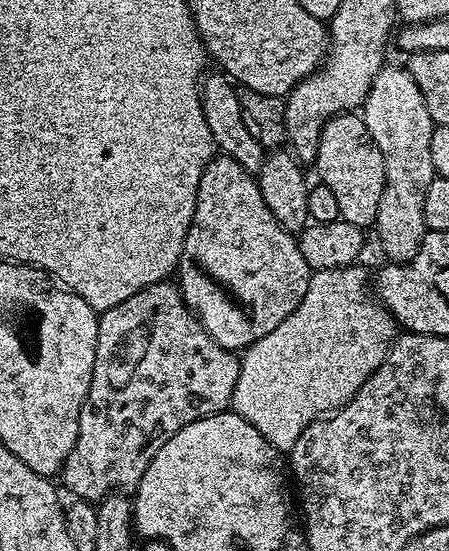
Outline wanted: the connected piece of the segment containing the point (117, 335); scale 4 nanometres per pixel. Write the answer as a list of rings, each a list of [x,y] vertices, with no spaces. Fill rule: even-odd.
[[[167,279],[152,283],[148,287],[136,291],[136,295],[124,299],[124,303],[116,303],[116,307],[101,310],[98,319],[98,334],[96,335],[96,363],[92,367],[92,383],[88,387],[84,407],[80,407],[80,431],[76,435],[76,443],[72,447],[68,459],[62,465],[60,480],[62,480],[63,486],[61,485],[61,488],[63,490],[66,488],[68,492],[74,493],[70,495],[77,500],[91,503],[102,501],[110,493],[137,489],[144,471],[148,471],[148,463],[152,463],[152,459],[156,459],[156,451],[160,451],[160,447],[164,447],[164,443],[168,443],[168,439],[172,439],[172,435],[176,435],[176,431],[188,427],[188,423],[196,423],[196,419],[211,417],[213,413],[225,413],[231,408],[230,400],[234,394],[241,366],[242,362],[237,352],[220,347],[220,343],[216,343],[206,333],[206,328],[198,322],[197,317],[186,306],[182,290],[173,280]]]

